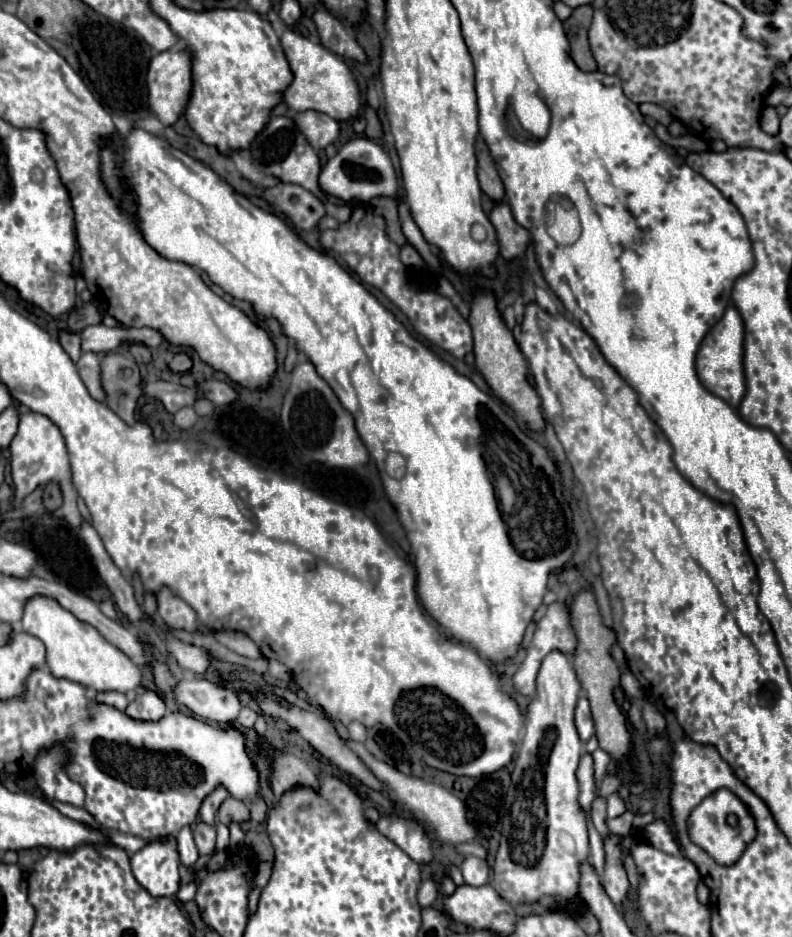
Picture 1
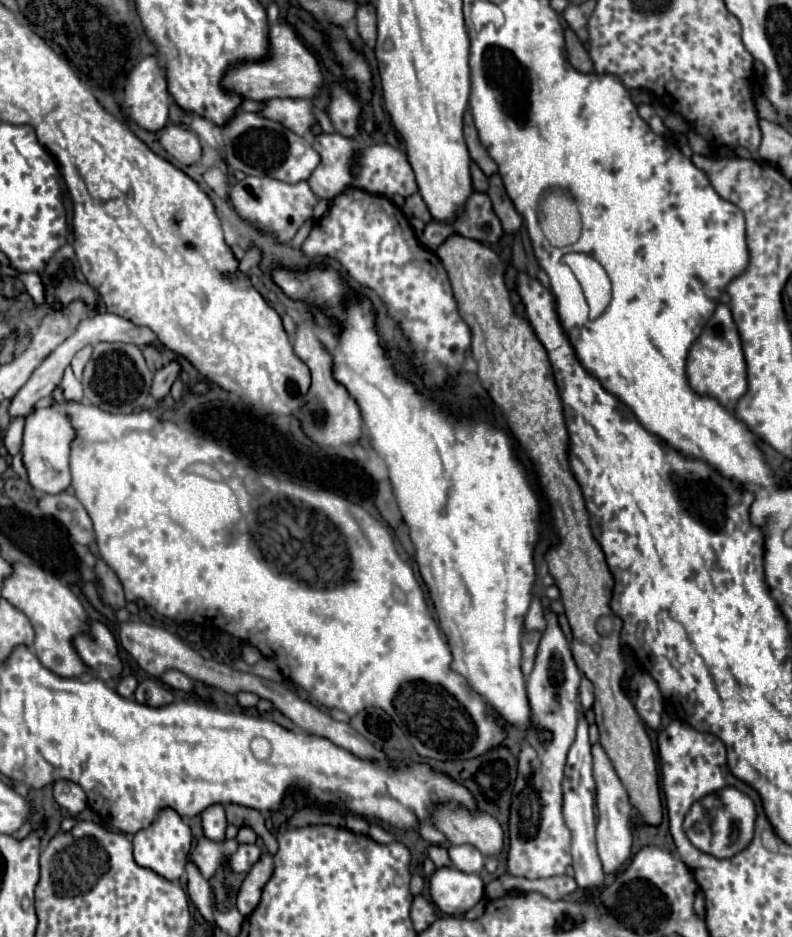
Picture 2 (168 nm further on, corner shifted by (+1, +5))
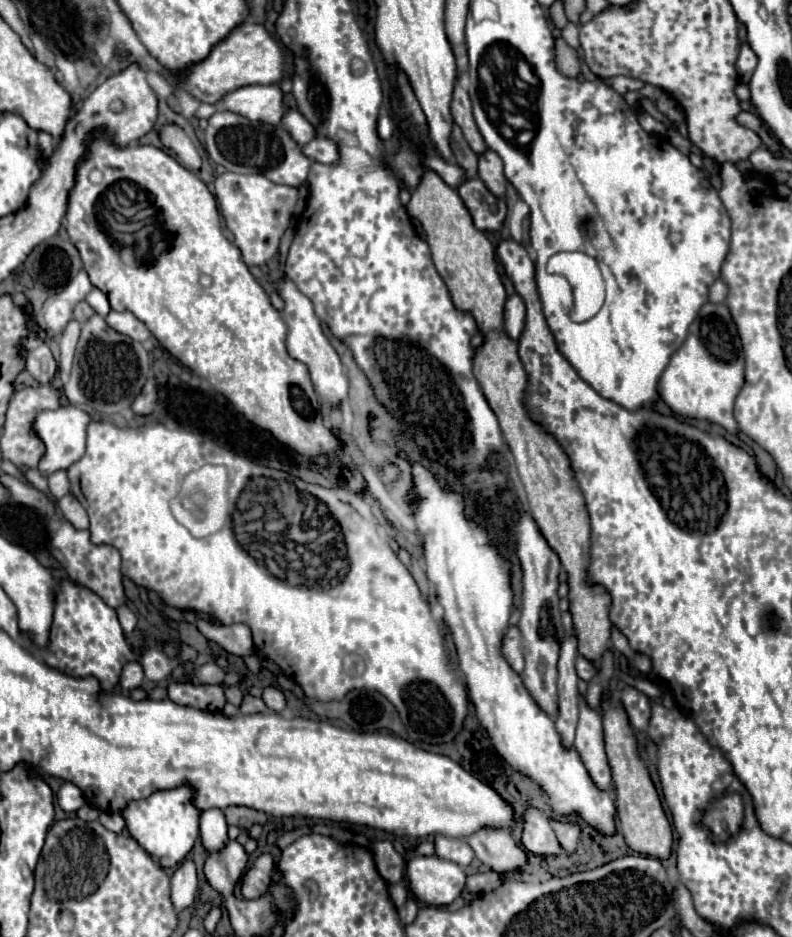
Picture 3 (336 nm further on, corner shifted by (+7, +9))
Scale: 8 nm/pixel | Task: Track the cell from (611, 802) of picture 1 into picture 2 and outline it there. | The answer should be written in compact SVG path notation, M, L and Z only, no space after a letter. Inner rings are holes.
M595 744L593 746L593 770L595 770L595 782L597 782L597 852L603 864L605 874L615 874L631 856L633 836L629 830L629 812L631 812L631 800L627 790L623 788L619 776L613 770L611 760L607 758L605 750Z

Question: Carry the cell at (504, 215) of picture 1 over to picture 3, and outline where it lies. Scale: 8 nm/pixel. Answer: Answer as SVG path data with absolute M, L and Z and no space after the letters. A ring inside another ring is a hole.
M485 150L483 154L479 154L479 178L485 182L485 186L497 194L497 196L505 196L505 188L507 188L507 178L503 174L503 162L501 158L493 152L493 150Z

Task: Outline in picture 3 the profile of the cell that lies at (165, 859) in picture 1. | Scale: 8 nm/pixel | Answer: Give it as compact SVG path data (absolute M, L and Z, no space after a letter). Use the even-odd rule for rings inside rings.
M181 784L173 790L159 790L153 792L149 798L129 802L129 806L121 810L129 834L163 868L177 868L195 846L195 840L199 836L199 826L197 826L199 810L197 806L193 806L193 798L195 798L193 786Z

